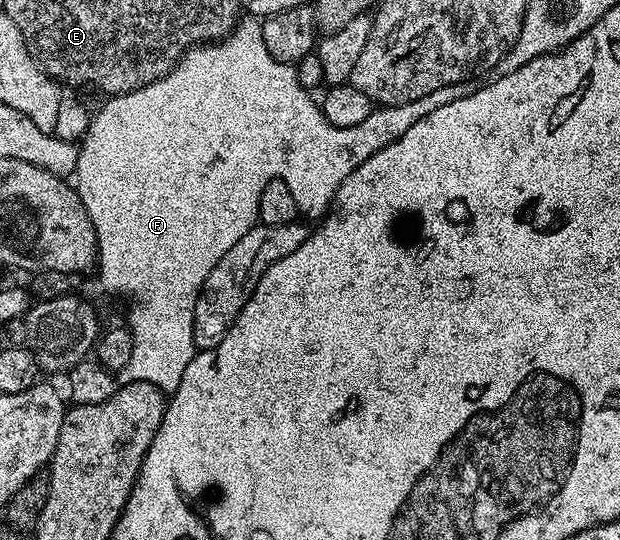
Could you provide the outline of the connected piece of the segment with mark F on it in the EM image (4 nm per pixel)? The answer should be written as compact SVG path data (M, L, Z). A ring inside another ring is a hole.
M245 16L238 21L232 32L212 44L194 46L182 53L181 61L174 66L173 71L135 92L112 95L101 106L98 114L94 113L89 119L89 127L86 128L84 137L80 139L78 152L78 164L75 173L75 189L84 204L84 217L93 228L93 237L97 243L96 261L101 268L101 282L113 294L126 298L130 302L129 319L127 325L131 336L135 340L135 348L131 351L131 360L127 360L127 368L119 371L119 378L122 383L146 382L155 384L155 388L172 392L179 388L183 380L183 372L187 372L187 364L191 364L195 353L193 345L193 313L195 312L195 300L199 300L201 285L207 280L211 268L223 260L223 252L235 248L239 240L253 226L258 225L257 209L259 208L259 196L263 188L272 178L281 178L291 188L291 196L295 196L295 204L298 211L306 219L320 219L328 211L333 203L333 197L337 190L375 152L387 148L411 124L419 124L423 116L435 112L435 108L443 108L443 104L451 104L451 100L462 98L467 93L464 85L448 86L447 88L435 88L435 92L427 92L427 96L419 96L419 100L411 100L407 104L398 106L383 106L370 109L367 120L363 124L355 124L347 128L339 128L325 119L321 113L321 107L311 99L310 91L305 90L299 84L296 69L288 62L275 60L267 52L267 44L263 44L263 32L261 31L262 19L257 16Z

